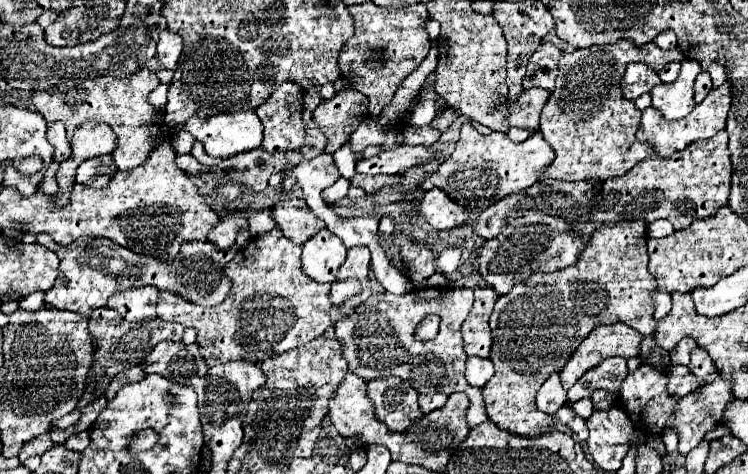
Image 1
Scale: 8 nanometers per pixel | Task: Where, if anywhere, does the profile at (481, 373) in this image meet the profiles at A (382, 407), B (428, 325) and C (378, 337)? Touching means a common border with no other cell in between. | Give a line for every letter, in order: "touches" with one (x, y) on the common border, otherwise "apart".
A: apart
B: apart
C: touches (466, 378)

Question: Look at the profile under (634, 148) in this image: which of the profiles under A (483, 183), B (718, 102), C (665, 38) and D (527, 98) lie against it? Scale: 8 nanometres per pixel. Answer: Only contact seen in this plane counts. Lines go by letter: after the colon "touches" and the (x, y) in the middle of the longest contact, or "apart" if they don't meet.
A: touches (552, 149)
B: touches (645, 140)
C: touches (662, 48)
D: touches (541, 110)

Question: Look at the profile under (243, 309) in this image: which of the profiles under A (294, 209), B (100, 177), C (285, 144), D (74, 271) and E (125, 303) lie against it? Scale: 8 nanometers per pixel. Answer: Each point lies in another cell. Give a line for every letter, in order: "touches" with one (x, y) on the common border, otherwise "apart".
A: touches (287, 237)
B: apart
C: apart
D: touches (199, 303)
E: touches (156, 303)

